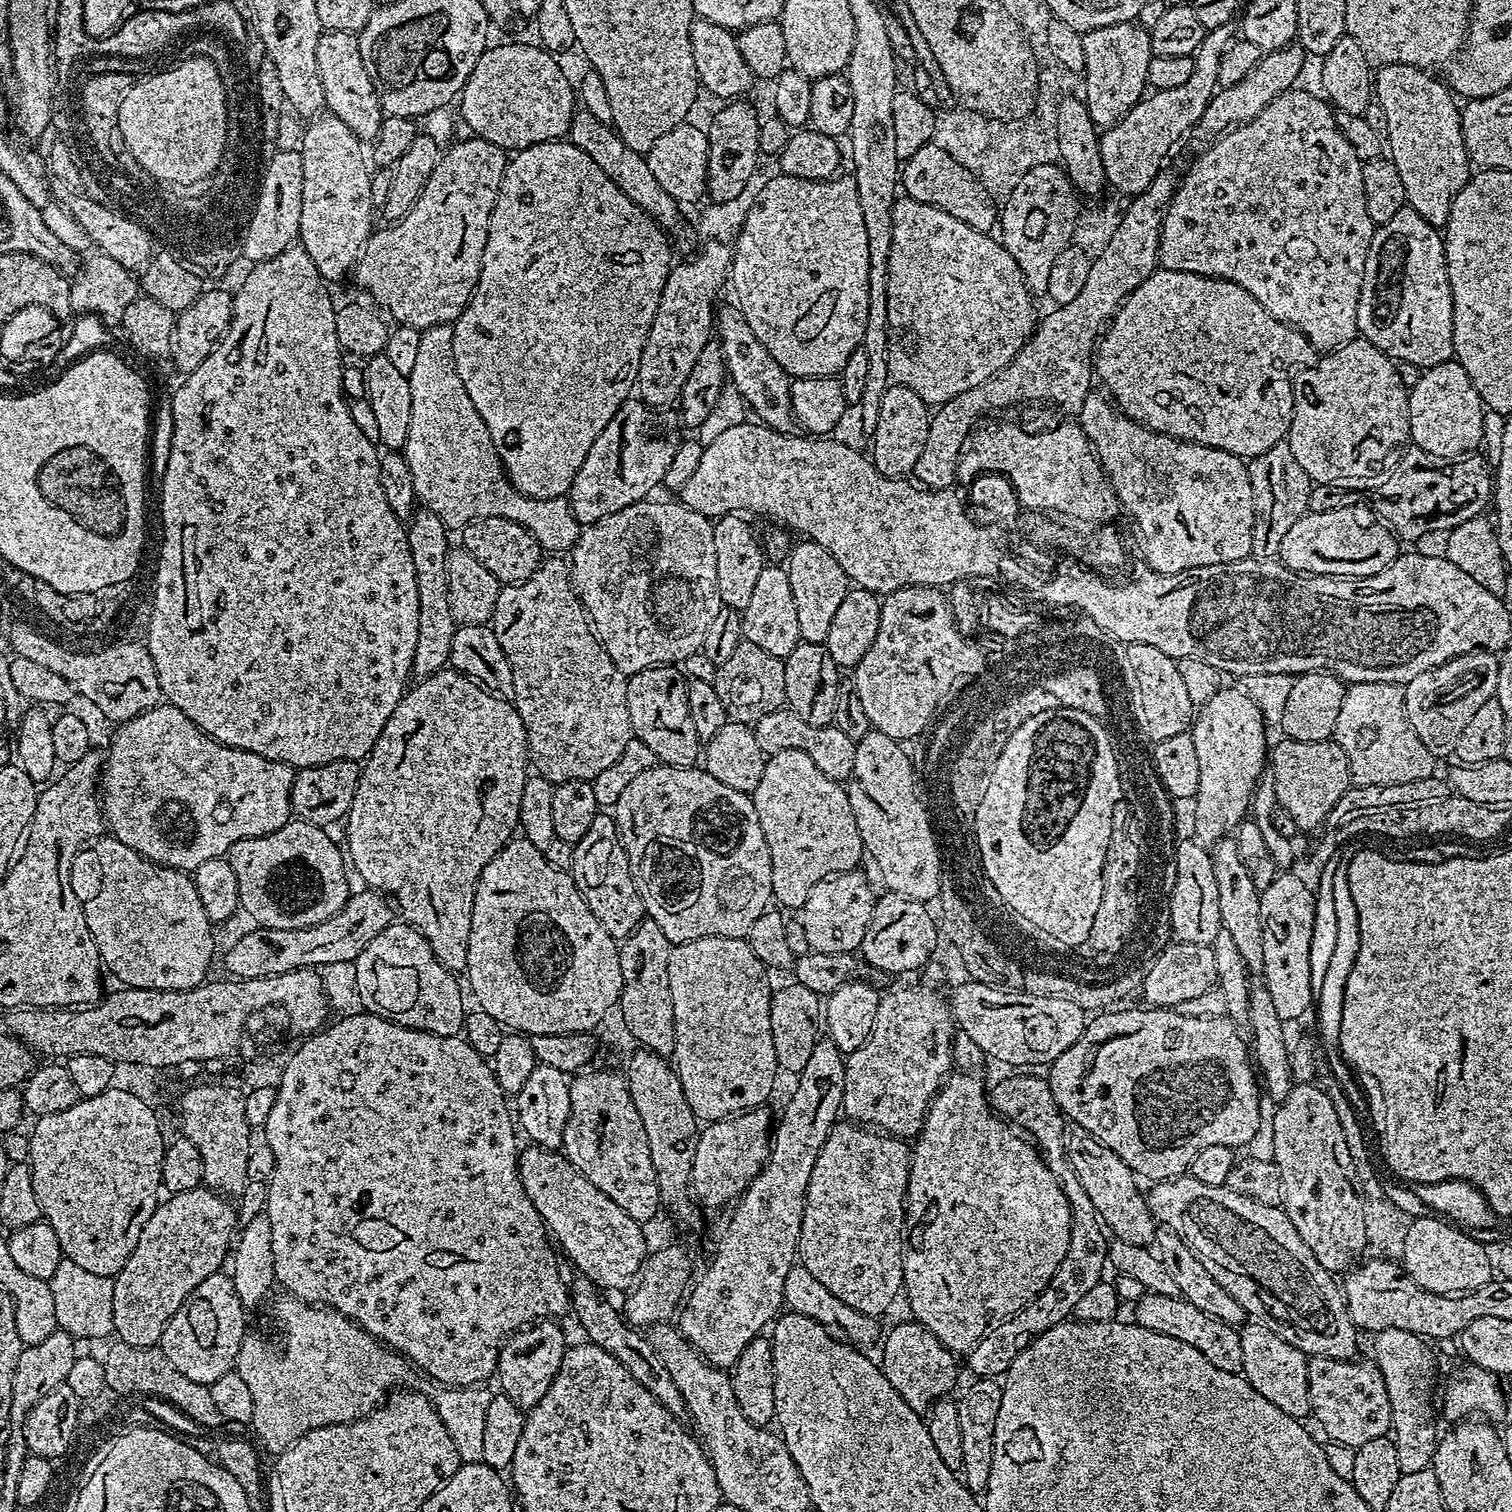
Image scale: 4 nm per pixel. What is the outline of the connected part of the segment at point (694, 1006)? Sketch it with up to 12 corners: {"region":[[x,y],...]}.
{"region":[[747,939],[668,953],[697,1121],[767,1105],[773,989]]}

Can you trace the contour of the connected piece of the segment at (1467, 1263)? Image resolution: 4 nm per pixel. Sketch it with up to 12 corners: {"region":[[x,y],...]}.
{"region":[[1432,1214],[1413,1219],[1402,1267],[1454,1296],[1494,1279],[1487,1247]]}

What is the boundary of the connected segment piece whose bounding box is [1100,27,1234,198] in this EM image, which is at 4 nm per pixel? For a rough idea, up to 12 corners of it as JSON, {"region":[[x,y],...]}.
{"region":[[1231,27],[1205,32],[1194,74],[1100,132],[1104,179],[1131,198],[1217,91]]}

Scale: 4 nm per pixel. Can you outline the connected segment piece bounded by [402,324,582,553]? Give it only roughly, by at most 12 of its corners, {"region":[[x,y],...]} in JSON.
{"region":[[452,324],[423,329],[402,455],[416,500],[460,530],[497,516],[545,553],[582,526],[509,483],[458,378]]}

